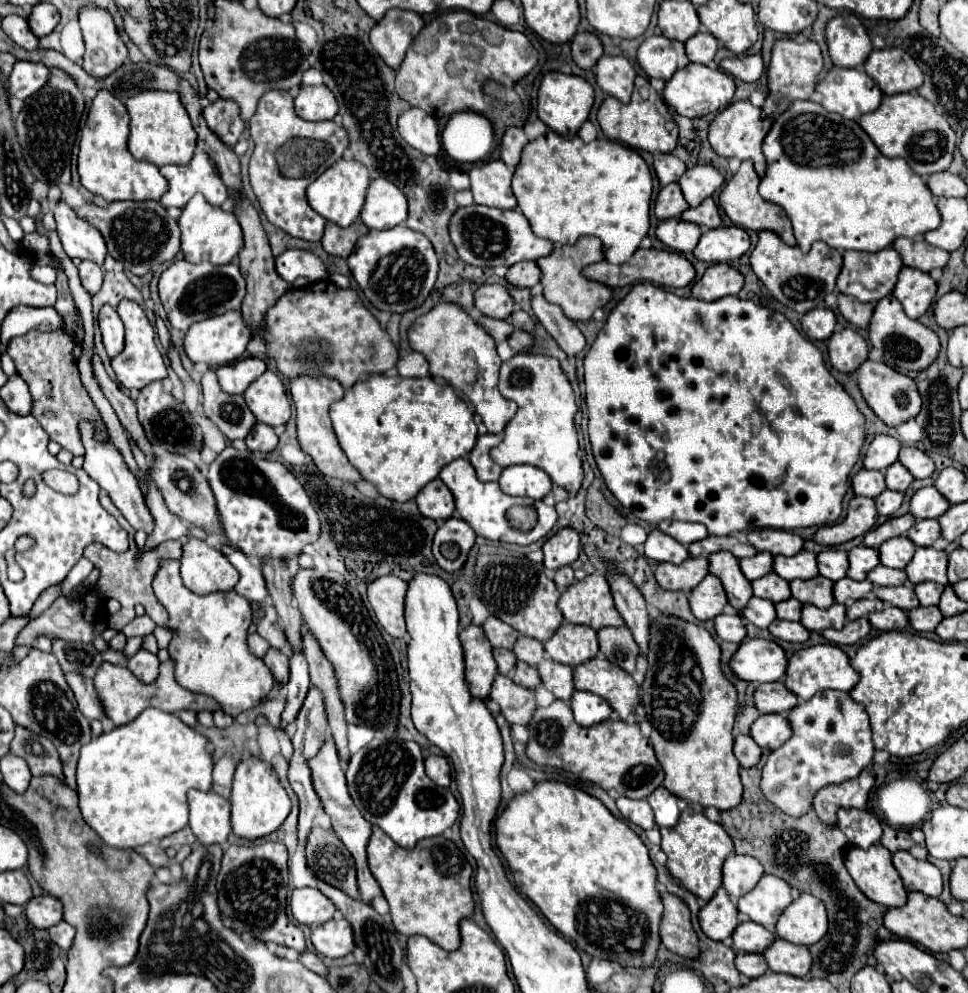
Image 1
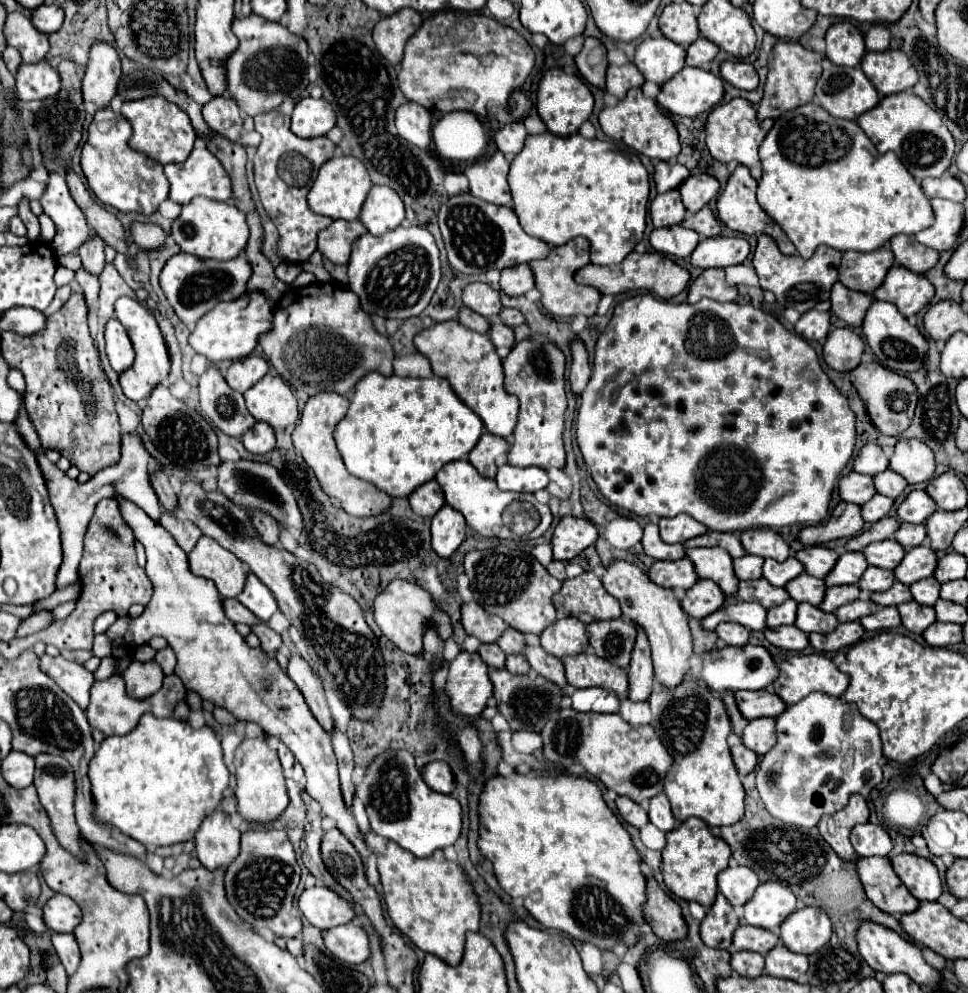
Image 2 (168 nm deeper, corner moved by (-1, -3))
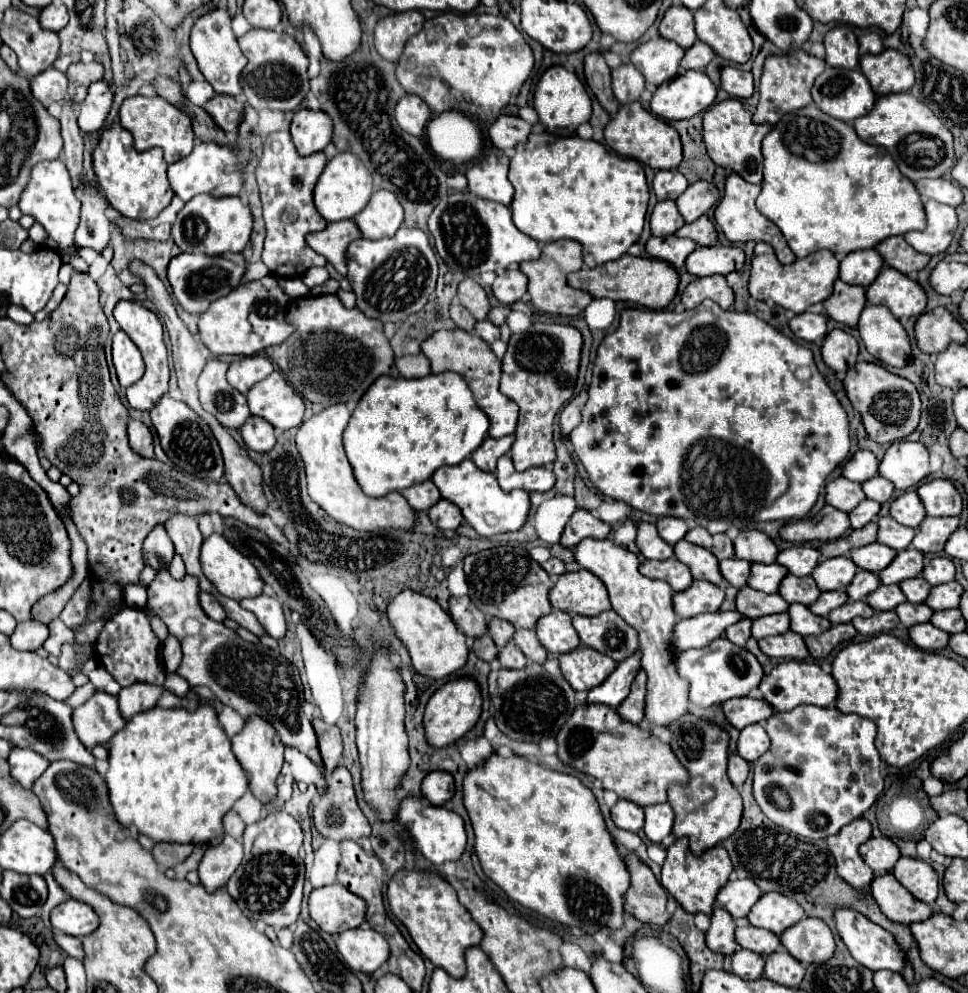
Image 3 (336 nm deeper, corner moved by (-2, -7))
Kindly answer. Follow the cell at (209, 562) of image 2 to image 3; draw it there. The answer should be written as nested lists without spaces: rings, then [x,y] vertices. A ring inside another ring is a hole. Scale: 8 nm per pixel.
[[[210,535],[204,541],[200,561],[202,561],[204,575],[216,585],[216,589],[224,597],[240,601],[240,599],[248,599],[248,597],[258,597],[264,589],[264,581],[258,573],[258,569],[252,565],[252,561],[246,555],[242,555],[230,541],[226,541],[224,535]]]

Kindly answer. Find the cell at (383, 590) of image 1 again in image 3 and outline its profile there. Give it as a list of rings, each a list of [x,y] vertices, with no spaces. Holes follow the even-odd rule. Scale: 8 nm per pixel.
[[[402,591],[388,605],[388,619],[394,625],[398,637],[406,643],[414,669],[432,679],[444,679],[458,669],[462,669],[468,661],[468,645],[466,635],[454,625],[450,615],[430,597],[424,597],[414,591]]]

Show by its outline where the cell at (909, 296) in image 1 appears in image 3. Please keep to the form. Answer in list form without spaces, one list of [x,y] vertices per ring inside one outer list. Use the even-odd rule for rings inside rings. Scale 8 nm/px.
[[[888,265],[882,267],[876,281],[866,289],[866,299],[870,305],[886,305],[898,319],[922,315],[926,309],[924,289]]]

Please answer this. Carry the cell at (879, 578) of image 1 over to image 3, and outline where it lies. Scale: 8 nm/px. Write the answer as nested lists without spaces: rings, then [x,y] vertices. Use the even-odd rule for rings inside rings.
[[[858,569],[854,579],[850,581],[850,585],[846,587],[846,593],[848,593],[848,599],[850,601],[858,601],[858,599],[864,599],[870,591],[874,591],[874,587],[880,585],[880,579],[870,573],[870,571],[862,571]]]

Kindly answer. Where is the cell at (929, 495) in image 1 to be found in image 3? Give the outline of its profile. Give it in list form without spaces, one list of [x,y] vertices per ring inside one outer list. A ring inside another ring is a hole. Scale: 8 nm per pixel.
[[[912,489],[912,491],[902,493],[898,499],[894,499],[890,505],[890,517],[894,521],[898,521],[900,525],[916,529],[922,523],[922,519],[926,517],[926,513],[922,511],[918,493]]]

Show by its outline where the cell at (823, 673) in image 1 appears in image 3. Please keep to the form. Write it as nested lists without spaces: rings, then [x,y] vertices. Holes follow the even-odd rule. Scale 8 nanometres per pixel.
[[[784,661],[776,665],[758,685],[758,689],[764,695],[764,701],[768,701],[774,711],[790,711],[798,705],[812,703],[818,707],[828,707],[836,701],[838,689],[836,683],[832,681],[832,675],[824,673],[816,663],[806,663],[806,661]]]

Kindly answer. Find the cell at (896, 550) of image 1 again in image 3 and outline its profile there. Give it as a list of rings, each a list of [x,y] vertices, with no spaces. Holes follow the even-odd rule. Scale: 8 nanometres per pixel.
[[[880,543],[864,545],[850,551],[850,559],[856,563],[856,567],[866,569],[870,573],[880,573],[884,567],[890,565],[894,557],[896,557],[896,551]]]

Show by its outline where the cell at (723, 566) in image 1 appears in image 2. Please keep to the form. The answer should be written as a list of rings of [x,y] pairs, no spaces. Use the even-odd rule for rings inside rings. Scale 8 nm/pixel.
[[[721,547],[693,549],[687,551],[687,557],[693,561],[697,575],[701,579],[715,581],[725,595],[737,595],[739,579],[735,577],[733,571],[733,557],[725,549]]]

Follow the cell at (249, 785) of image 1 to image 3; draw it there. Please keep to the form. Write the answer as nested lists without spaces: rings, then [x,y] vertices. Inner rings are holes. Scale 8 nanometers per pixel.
[[[250,715],[246,719],[242,731],[232,737],[232,751],[234,751],[236,759],[240,761],[240,765],[244,767],[244,771],[248,773],[250,791],[262,803],[274,799],[274,795],[276,795],[276,775],[280,773],[280,769],[284,765],[284,745],[280,741],[276,729],[266,719],[260,719],[258,715]]]

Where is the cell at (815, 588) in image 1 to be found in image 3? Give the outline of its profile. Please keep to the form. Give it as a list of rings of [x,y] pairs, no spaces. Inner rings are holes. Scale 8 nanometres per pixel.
[[[786,575],[778,587],[778,593],[788,601],[788,603],[802,603],[802,605],[812,605],[820,589],[816,587],[812,577],[796,577],[796,575]]]

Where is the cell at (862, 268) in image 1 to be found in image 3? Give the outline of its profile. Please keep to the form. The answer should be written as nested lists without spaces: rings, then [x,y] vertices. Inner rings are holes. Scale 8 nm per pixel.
[[[874,249],[852,251],[840,261],[840,279],[850,285],[868,287],[876,279],[882,265],[882,257]]]

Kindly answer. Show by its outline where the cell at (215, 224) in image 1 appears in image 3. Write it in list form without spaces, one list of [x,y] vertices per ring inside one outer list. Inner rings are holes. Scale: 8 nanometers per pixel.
[[[196,195],[178,213],[172,225],[172,239],[186,253],[206,253],[206,255],[222,255],[228,251],[240,253],[250,239],[252,223],[254,217],[250,213],[250,207],[242,201],[242,197]]]

